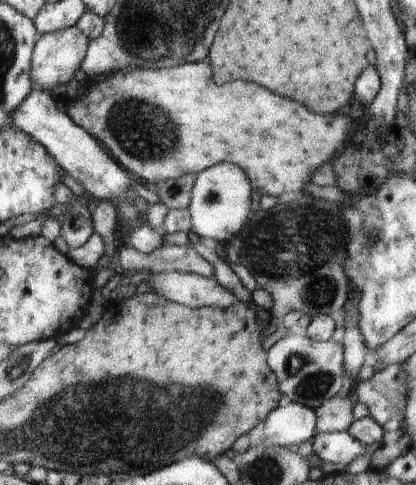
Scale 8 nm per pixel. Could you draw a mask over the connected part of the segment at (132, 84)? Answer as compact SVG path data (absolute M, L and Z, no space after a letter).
M190 63L190 65L180 65L180 67L176 67L176 69L142 69L142 67L136 67L136 66L128 66L127 68L118 70L117 72L110 73L110 76L106 76L104 80L96 79L94 83L92 83L91 88L89 89L89 92L87 95L85 95L82 99L74 99L72 102L69 102L66 113L72 117L73 121L76 121L76 123L79 123L92 135L93 137L96 137L102 145L104 145L104 148L108 150L108 153L112 155L112 159L114 161L118 161L120 165L122 165L123 168L127 169L128 171L132 171L132 173L136 173L138 177L142 177L146 179L146 181L152 183L153 185L153 192L157 193L158 196L160 196L160 199L162 202L164 202L164 199L162 199L162 195L160 195L160 189L162 189L162 185L166 183L166 181L170 181L174 178L181 178L182 176L188 175L188 174L201 174L206 171L206 168L210 168L210 165L216 165L216 163L220 163L220 161L234 161L234 165L242 165L242 169L246 169L246 173L250 173L250 181L254 181L254 185L258 185L258 189L254 187L255 190L258 190L258 193L260 195L272 195L272 197L280 197L280 195L284 195L284 193L288 193L288 189L290 191L298 191L298 189L302 189L308 181L310 181L310 175L312 175L312 171L314 169L318 169L320 167L320 163L324 163L324 161L328 161L334 153L336 153L336 149L344 143L344 139L346 139L346 133L348 133L348 129L350 129L350 119L348 117L342 117L342 115L334 115L334 117L330 117L330 115L326 115L326 117L320 117L320 115L314 115L314 113L310 113L304 105L300 105L300 103L294 103L294 101L290 101L290 99L284 99L284 97L278 97L278 95L274 95L274 93L270 93L268 89L264 89L264 87L258 87L256 83L248 83L248 81L234 81L234 83L224 83L224 85L216 85L214 81L212 81L212 73L210 73L210 67L206 65L206 63Z

